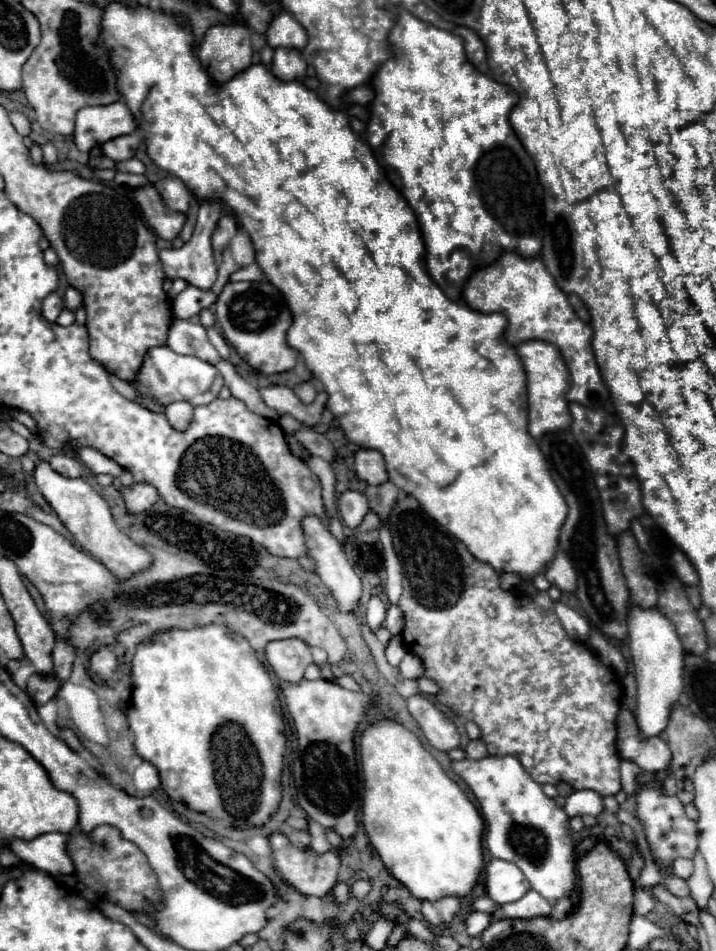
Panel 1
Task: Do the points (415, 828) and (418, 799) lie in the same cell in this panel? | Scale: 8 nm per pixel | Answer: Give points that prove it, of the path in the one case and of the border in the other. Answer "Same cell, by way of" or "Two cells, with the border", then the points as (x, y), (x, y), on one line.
Same cell, by way of (424, 818)

